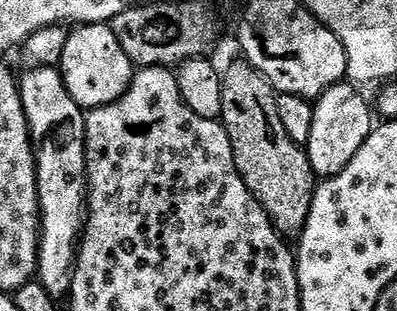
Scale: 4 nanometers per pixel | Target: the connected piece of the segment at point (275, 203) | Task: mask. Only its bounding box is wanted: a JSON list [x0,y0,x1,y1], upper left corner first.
[220,59,318,239]

